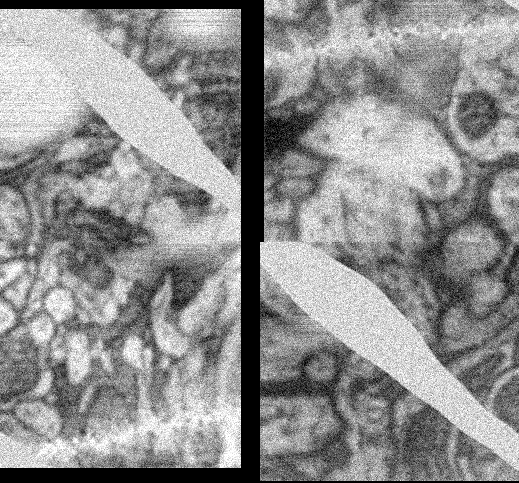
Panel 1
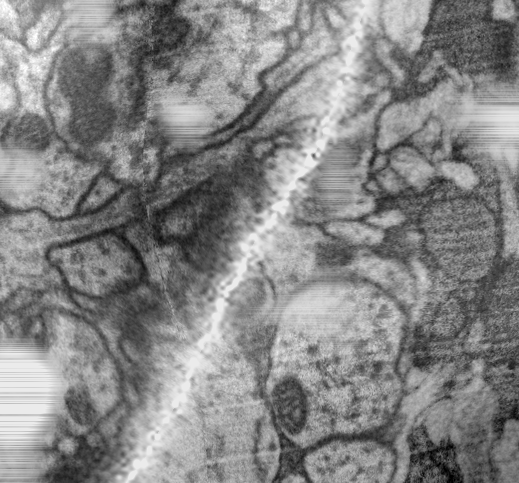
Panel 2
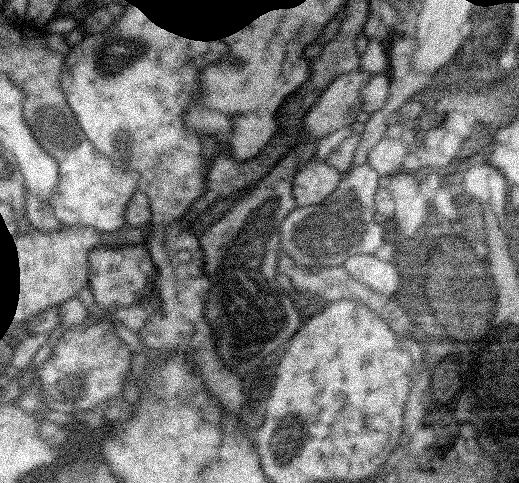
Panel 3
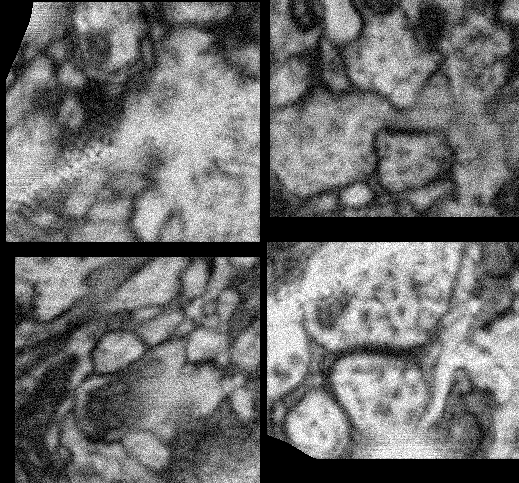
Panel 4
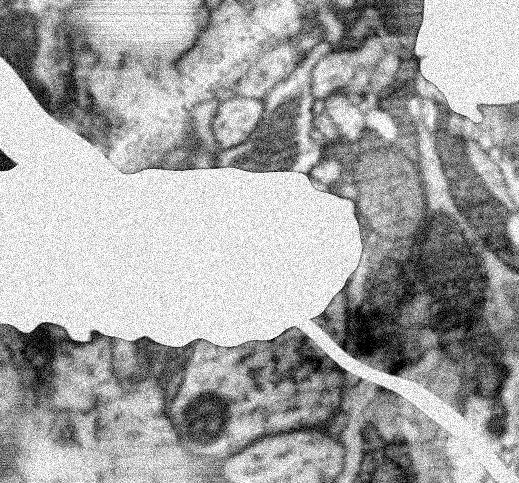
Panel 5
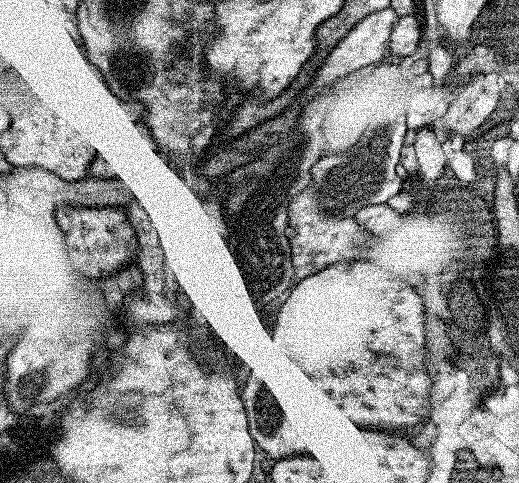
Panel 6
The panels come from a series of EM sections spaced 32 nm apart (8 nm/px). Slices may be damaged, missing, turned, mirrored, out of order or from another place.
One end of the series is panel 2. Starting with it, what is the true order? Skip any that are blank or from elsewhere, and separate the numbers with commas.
2, 5, 6, 4, 3, 1

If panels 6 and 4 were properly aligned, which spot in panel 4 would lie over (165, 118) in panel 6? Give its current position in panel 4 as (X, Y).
(462, 70)

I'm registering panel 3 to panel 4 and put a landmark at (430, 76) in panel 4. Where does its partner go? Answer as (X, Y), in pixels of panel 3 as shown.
(131, 197)

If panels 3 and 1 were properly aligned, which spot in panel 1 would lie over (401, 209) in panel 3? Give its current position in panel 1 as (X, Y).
(72, 359)

